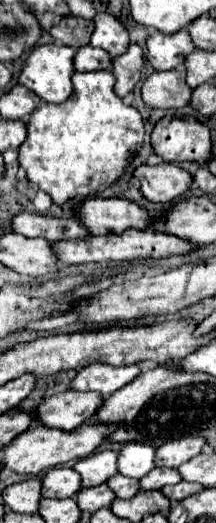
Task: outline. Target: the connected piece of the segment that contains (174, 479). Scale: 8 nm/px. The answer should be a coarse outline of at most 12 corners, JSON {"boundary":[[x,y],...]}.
{"boundary":[[156,467],[144,479],[142,489],[162,489],[180,483],[178,469]]}

